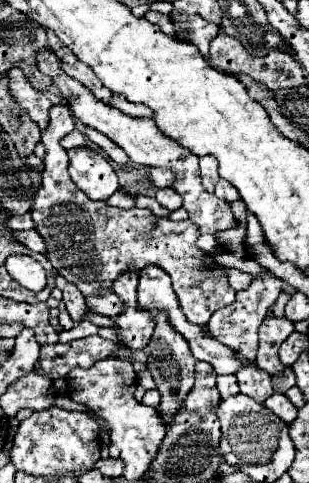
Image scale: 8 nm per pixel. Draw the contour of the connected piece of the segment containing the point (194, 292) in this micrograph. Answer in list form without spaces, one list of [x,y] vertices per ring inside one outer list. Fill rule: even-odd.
[[[62,99],[60,103],[52,105],[50,123],[46,129],[42,129],[42,143],[46,147],[42,185],[36,193],[36,199],[34,199],[34,205],[30,211],[32,219],[36,223],[36,231],[42,233],[42,237],[48,245],[48,261],[52,263],[52,267],[56,267],[58,271],[64,271],[64,277],[68,277],[68,279],[82,277],[82,281],[78,281],[78,289],[80,289],[80,293],[84,293],[84,297],[92,297],[92,295],[100,295],[100,291],[104,291],[104,289],[110,289],[112,283],[116,281],[116,277],[120,277],[130,267],[142,269],[144,265],[154,263],[172,277],[172,287],[176,291],[186,319],[200,327],[206,325],[210,319],[210,313],[214,309],[230,305],[234,301],[236,291],[226,281],[226,273],[224,273],[226,269],[222,265],[218,265],[210,255],[206,255],[194,247],[194,241],[200,235],[196,225],[192,225],[192,221],[188,221],[188,219],[176,223],[176,221],[170,221],[168,217],[156,217],[150,209],[138,209],[138,207],[118,209],[118,207],[110,207],[106,203],[96,203],[96,201],[88,199],[88,195],[84,195],[70,181],[70,175],[66,169],[68,153],[60,145],[60,141],[70,131],[74,131],[74,117],[72,117],[72,111],[68,109],[68,101]]]

